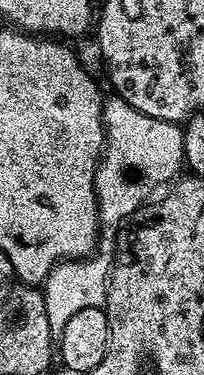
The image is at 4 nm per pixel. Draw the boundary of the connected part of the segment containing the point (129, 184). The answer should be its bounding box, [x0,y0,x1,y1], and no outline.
[42,96,184,336]

